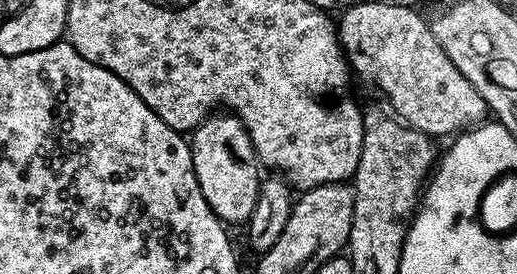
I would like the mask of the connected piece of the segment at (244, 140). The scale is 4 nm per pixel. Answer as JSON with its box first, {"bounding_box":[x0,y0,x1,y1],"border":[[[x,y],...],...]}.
{"bounding_box":[189,112,261,224],"border":[[[215,112],[196,126],[189,138],[193,172],[209,208],[224,224],[246,223],[257,204],[261,181],[260,163],[249,140],[249,132],[231,112]]]}

